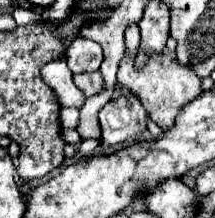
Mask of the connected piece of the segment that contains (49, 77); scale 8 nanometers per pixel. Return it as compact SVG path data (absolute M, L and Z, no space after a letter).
M53 60L49 64L45 64L41 68L41 76L43 82L57 94L59 102L63 106L73 106L73 108L81 108L81 104L85 102L83 92L79 92L71 80L71 70L67 68L67 64L63 60Z

